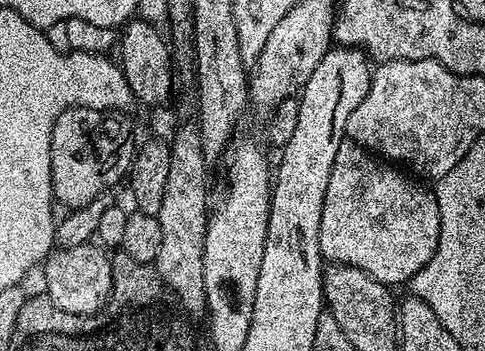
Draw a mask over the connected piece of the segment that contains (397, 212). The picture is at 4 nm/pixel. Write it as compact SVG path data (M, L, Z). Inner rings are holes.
M342 139L339 153L335 153L335 165L331 169L327 197L323 197L323 217L319 221L319 249L322 260L330 264L342 263L355 269L363 269L386 285L408 284L412 281L415 273L419 273L419 269L423 269L423 265L427 265L431 257L435 257L441 232L436 194L432 190L424 191L420 182L417 184L412 181L417 182L396 166L386 165L352 139Z

